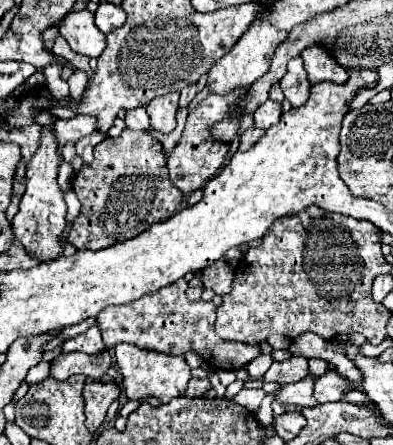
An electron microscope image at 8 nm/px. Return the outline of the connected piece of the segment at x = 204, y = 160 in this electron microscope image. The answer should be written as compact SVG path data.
M237 87L237 91L231 91L229 95L213 95L209 93L187 117L185 123L185 131L181 133L181 139L177 141L177 145L173 147L173 151L167 157L167 169L169 169L169 177L173 181L175 187L179 187L179 191L183 195L189 195L197 189L201 189L213 175L217 175L217 171L221 169L221 165L227 159L227 151L229 151L229 143L227 141L219 141L213 139L209 135L209 129L223 121L223 119L231 119L237 115L237 105L241 101L241 97L245 95L245 91L249 91L249 87Z

